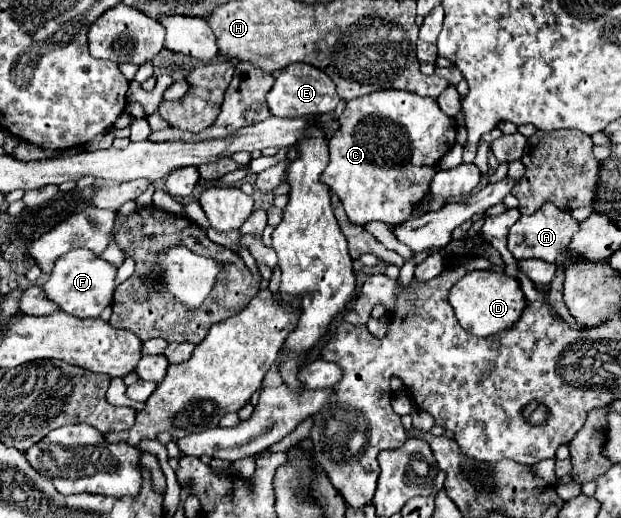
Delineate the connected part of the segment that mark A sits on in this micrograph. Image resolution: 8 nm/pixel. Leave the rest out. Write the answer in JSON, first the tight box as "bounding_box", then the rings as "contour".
{"bounding_box":[509,203,579,263],"contour":[[[543,203],[541,209],[537,209],[533,215],[521,215],[519,221],[509,229],[509,251],[515,259],[543,259],[549,263],[555,263],[557,257],[567,253],[567,247],[573,239],[573,235],[579,231],[579,221],[565,209],[555,207],[553,203]]]}

